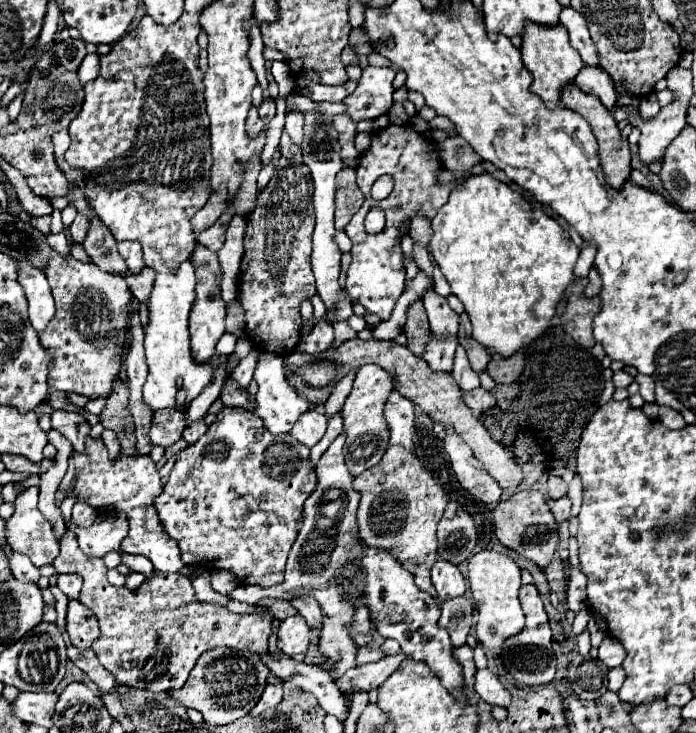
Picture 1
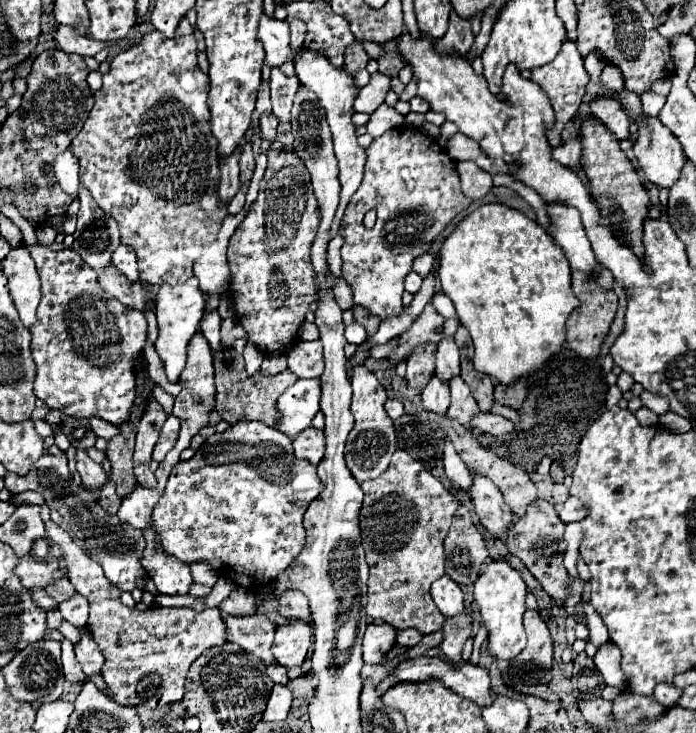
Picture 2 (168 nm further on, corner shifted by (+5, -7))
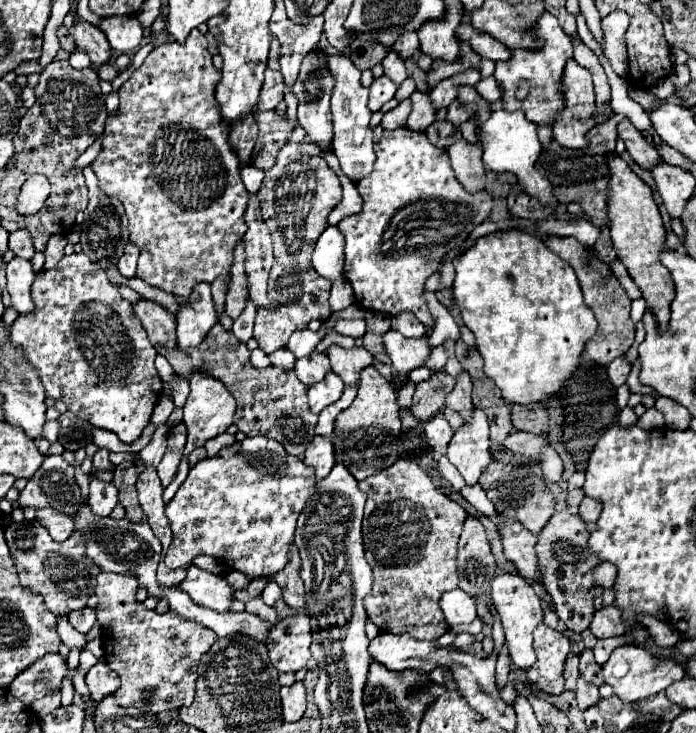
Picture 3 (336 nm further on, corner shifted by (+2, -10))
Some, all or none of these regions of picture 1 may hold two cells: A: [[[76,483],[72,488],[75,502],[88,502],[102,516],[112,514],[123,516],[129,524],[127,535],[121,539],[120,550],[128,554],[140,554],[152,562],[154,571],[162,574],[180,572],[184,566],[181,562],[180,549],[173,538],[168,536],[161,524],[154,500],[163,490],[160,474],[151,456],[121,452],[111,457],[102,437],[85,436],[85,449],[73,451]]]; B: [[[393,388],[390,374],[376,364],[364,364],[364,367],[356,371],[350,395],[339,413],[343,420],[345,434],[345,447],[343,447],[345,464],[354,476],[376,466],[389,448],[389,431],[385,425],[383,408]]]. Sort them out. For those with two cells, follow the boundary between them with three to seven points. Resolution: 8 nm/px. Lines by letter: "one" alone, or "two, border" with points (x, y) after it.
A: one
B: one

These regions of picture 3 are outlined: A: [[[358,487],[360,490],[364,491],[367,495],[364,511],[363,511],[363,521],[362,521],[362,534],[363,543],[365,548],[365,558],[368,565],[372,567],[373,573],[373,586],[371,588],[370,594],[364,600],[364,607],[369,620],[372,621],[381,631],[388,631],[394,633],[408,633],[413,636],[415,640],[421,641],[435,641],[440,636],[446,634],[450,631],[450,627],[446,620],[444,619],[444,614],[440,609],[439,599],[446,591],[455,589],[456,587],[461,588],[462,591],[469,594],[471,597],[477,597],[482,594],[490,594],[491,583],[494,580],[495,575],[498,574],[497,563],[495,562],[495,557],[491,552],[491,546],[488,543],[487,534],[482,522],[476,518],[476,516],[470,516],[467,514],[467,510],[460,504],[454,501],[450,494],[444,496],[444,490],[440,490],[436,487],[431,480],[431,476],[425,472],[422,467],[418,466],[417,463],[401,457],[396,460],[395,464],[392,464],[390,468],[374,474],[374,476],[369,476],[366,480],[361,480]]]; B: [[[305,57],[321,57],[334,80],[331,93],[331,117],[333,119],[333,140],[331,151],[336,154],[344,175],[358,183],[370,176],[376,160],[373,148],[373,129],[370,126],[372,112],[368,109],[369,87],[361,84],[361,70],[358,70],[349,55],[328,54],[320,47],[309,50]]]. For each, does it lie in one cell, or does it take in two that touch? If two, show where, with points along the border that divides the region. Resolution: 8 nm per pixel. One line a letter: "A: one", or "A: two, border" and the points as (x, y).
A: two, border (469, 515), (462, 523), (456, 547), (458, 586)
B: one

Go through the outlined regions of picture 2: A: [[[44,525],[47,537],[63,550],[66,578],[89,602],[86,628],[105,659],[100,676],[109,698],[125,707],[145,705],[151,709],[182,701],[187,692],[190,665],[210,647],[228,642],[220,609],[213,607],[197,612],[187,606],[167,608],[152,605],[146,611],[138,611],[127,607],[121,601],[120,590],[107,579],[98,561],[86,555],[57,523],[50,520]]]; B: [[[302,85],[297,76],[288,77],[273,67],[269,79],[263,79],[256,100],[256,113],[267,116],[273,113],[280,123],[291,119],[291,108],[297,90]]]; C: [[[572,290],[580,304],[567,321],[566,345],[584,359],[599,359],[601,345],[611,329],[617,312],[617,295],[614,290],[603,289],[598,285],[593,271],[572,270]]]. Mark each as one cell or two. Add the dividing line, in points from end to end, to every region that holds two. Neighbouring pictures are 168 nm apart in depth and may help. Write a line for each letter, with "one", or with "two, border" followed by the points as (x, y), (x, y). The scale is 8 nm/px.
A: one
B: two, border (269, 79), (269, 97), (272, 112)
C: one

